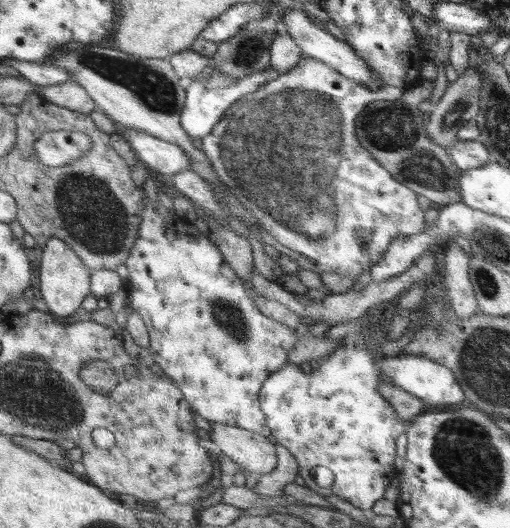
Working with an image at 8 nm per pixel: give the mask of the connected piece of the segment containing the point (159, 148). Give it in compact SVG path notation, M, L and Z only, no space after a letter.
M118 125L117 132L130 143L136 156L159 175L191 171L191 160L183 148L139 130L127 130L125 126Z

